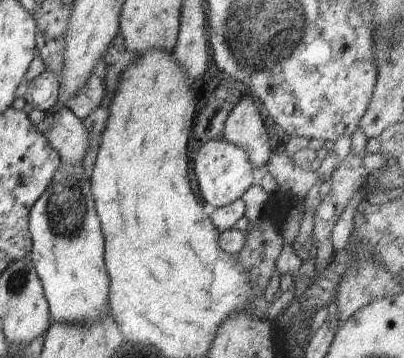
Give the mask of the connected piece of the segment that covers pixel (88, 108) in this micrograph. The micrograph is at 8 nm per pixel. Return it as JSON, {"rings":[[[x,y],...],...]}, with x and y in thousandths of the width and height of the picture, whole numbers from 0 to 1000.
{"rings":[[[248,168],[238,196],[218,218],[218,235],[208,235],[208,246],[188,257],[188,268],[168,274],[163,299],[191,330],[208,335],[218,318],[250,299],[262,260],[262,184],[255,168]]]}

